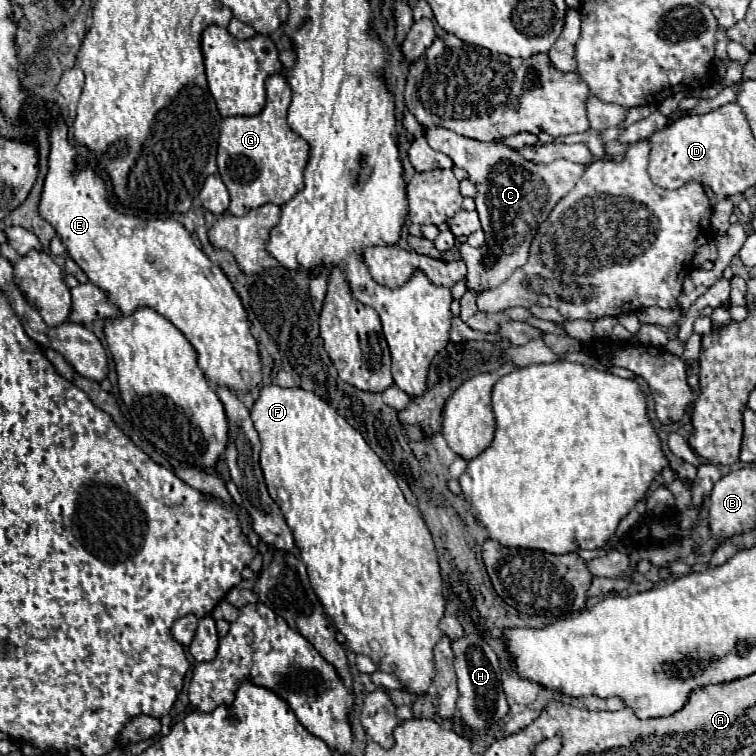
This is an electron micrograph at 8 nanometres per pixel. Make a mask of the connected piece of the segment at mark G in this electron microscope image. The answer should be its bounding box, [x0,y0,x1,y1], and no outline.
[217,73,309,215]

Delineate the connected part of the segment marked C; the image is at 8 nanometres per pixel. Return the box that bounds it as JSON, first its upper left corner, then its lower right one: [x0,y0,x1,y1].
[425,127,585,293]

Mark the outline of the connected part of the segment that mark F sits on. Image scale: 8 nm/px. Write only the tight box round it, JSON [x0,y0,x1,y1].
[251,383,445,695]

